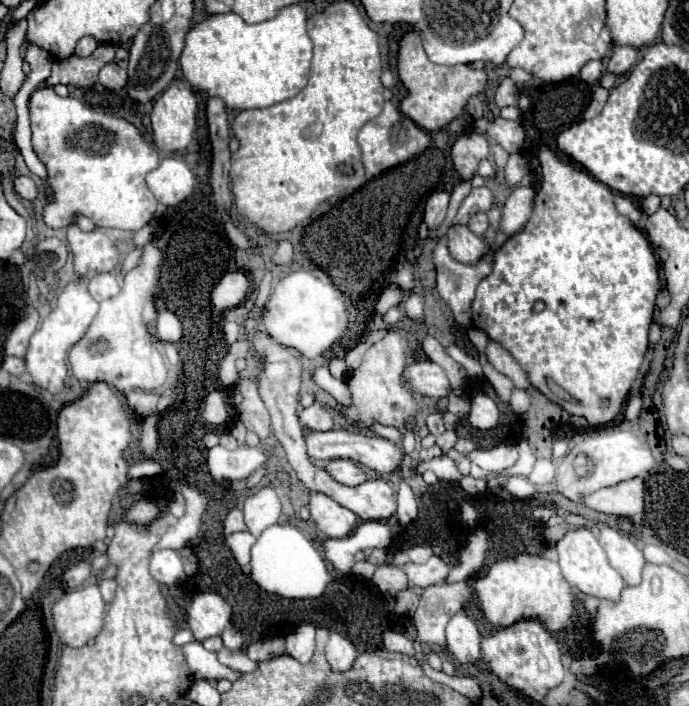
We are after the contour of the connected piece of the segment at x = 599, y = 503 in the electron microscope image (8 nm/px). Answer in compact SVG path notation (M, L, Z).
M632 478L616 486L600 488L592 494L580 496L580 504L596 512L614 514L628 520L638 520L644 512L644 480Z

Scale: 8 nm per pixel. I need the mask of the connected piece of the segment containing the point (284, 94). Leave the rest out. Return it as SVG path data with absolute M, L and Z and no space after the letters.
M300 4L284 6L270 20L258 24L246 24L238 14L212 14L192 26L184 38L184 50L180 54L180 68L192 90L206 96L218 96L232 110L266 108L296 96L308 82L312 42L306 34L306 10Z

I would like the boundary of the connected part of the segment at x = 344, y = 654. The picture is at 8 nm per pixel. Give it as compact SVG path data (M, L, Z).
M332 632L326 644L326 658L334 670L348 670L359 652L352 640L340 632Z

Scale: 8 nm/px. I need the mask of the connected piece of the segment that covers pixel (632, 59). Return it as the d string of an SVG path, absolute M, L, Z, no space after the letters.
M614 46L614 54L608 62L608 70L614 72L616 76L622 76L636 64L638 56L640 52L634 46Z

